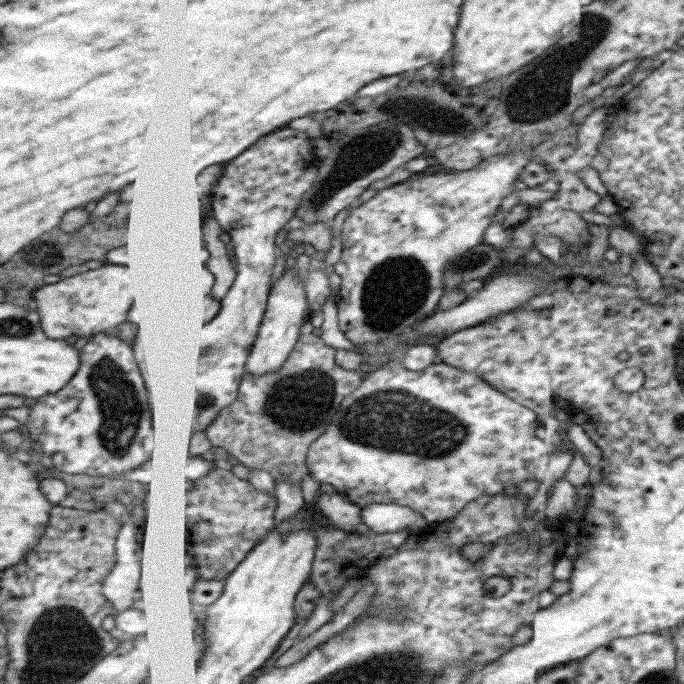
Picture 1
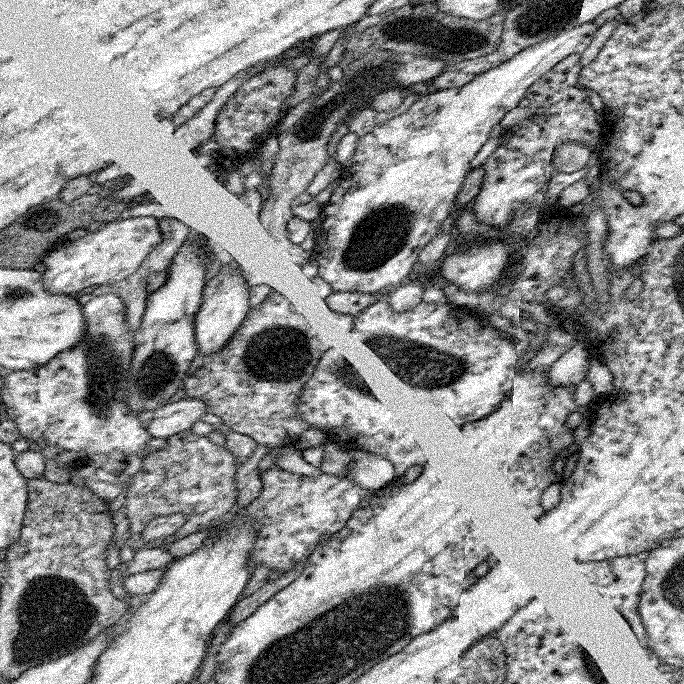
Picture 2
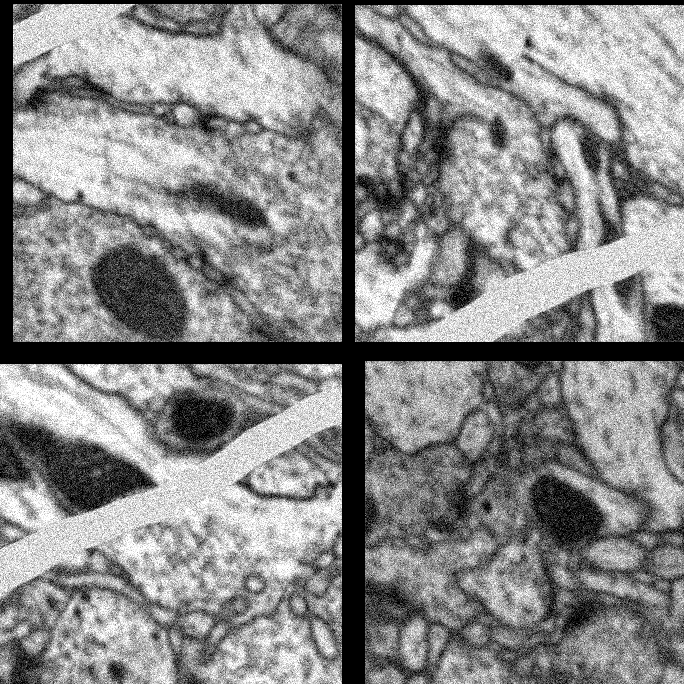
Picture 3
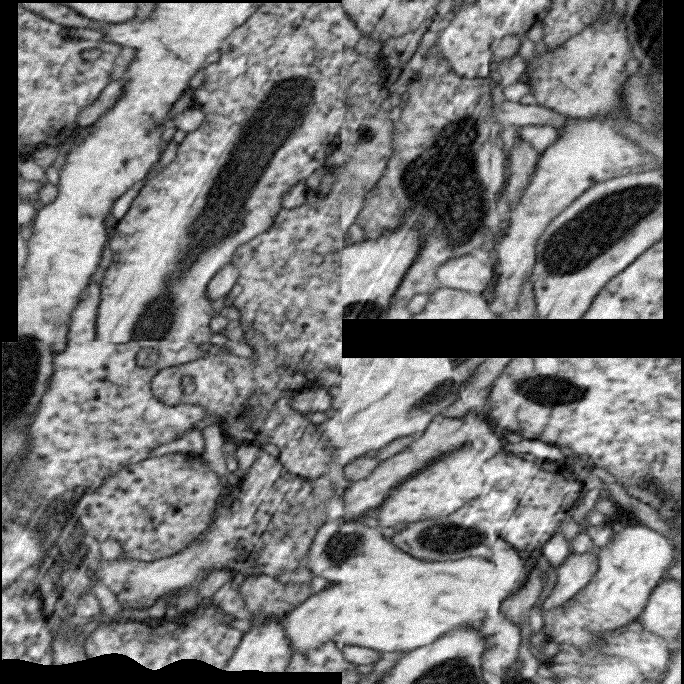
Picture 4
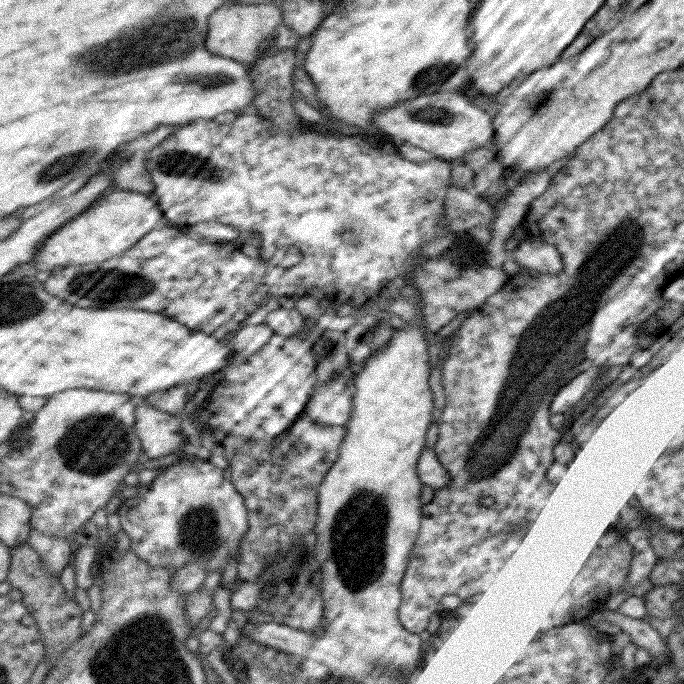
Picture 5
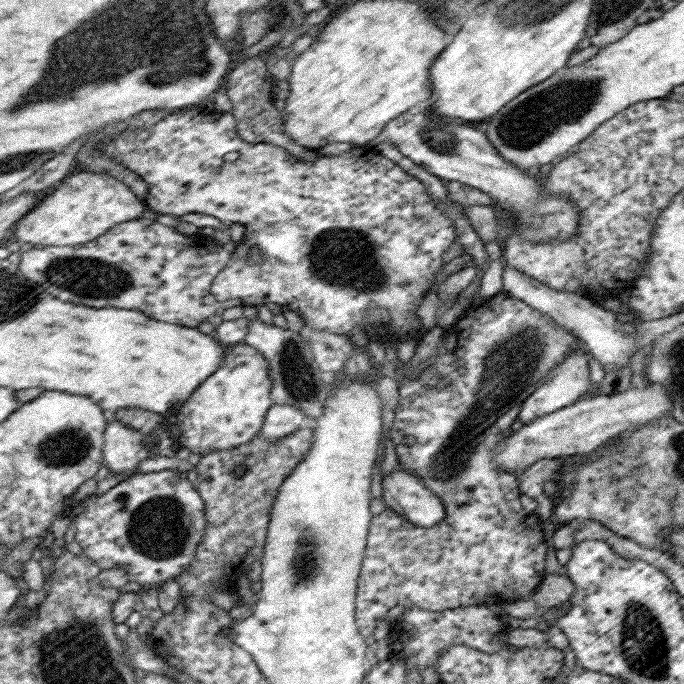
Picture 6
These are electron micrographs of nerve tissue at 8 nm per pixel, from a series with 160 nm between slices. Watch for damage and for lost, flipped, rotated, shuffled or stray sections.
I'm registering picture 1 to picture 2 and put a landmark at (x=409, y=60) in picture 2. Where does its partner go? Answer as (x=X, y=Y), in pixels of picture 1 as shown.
(x=404, y=139)

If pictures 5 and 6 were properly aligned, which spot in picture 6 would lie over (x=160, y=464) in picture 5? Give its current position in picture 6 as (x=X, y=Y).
(x=130, y=463)

